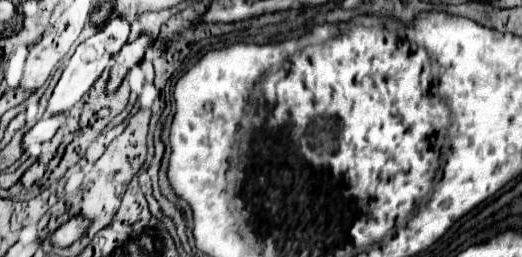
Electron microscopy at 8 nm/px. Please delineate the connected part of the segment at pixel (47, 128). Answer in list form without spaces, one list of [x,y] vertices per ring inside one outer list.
[[[56,114],[56,116],[50,116],[50,118],[42,118],[26,136],[24,136],[24,146],[30,146],[34,142],[44,142],[44,140],[50,140],[58,128],[64,124],[66,120],[66,114]]]

